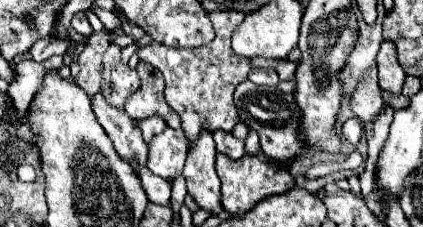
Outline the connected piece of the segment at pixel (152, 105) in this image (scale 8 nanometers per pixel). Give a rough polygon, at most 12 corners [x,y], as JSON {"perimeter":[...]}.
{"perimeter":[[138,63],[140,89],[124,109],[136,121],[164,117],[178,129],[178,113],[164,101],[164,77]]}

